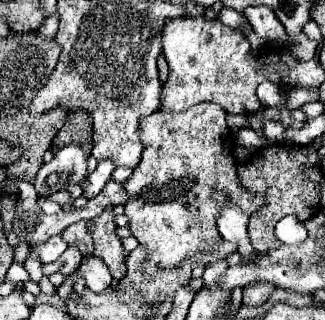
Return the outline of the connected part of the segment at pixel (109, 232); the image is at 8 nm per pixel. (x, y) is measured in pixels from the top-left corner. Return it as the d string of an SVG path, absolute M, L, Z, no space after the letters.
M112 204L104 208L104 212L90 220L88 224L88 232L94 240L94 250L92 250L92 256L100 258L112 278L116 280L122 280L126 276L126 254L124 254L124 246L122 246L122 240L120 236L116 236L116 224L114 224L114 212L112 212Z

